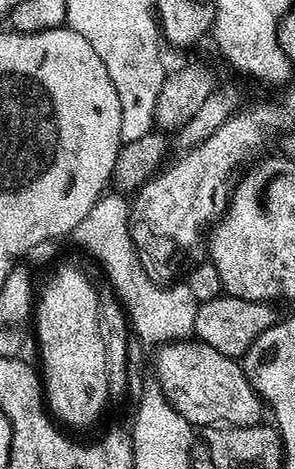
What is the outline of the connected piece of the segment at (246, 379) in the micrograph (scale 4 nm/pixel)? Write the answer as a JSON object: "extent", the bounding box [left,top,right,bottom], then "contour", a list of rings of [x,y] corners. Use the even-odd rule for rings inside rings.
{"extent":[156,338,262,424],"contour":[[[196,338],[160,345],[156,352],[159,387],[175,411],[183,414],[190,424],[256,424],[262,419],[262,397],[257,395],[246,369],[241,369],[234,357],[219,354],[219,350],[211,350],[211,346]]]}

